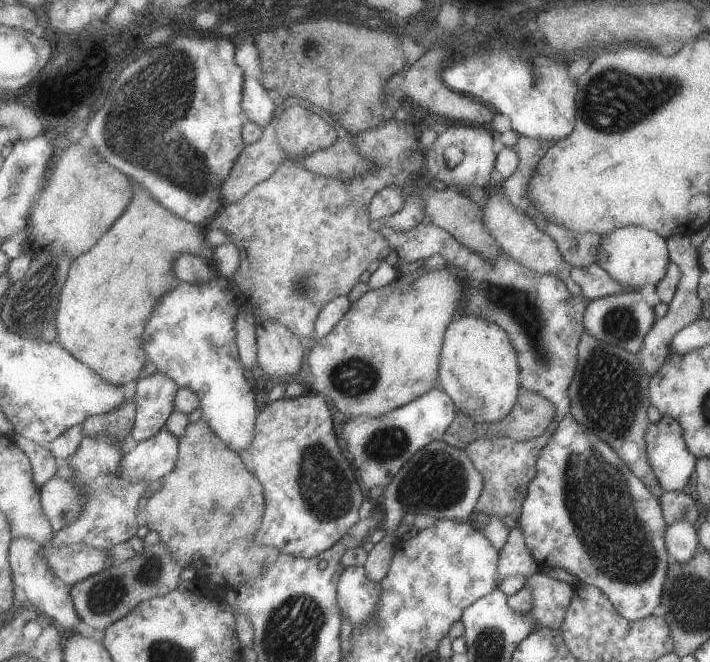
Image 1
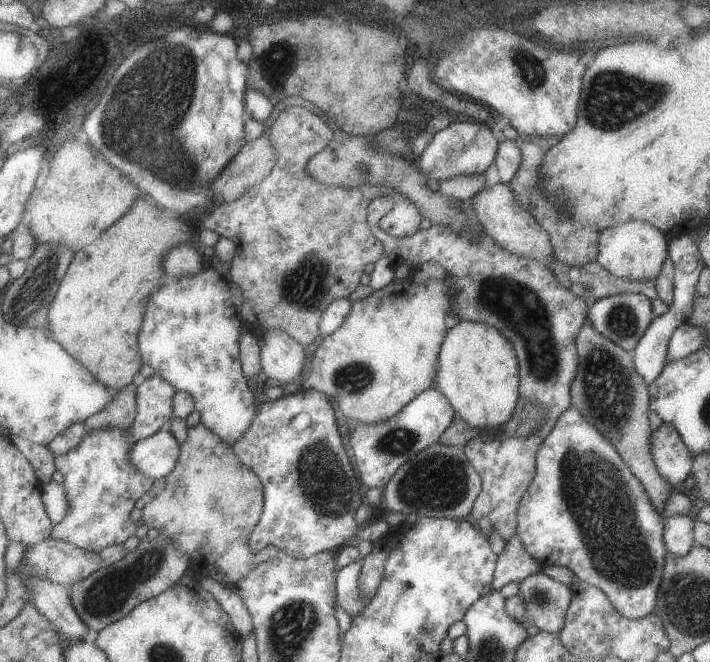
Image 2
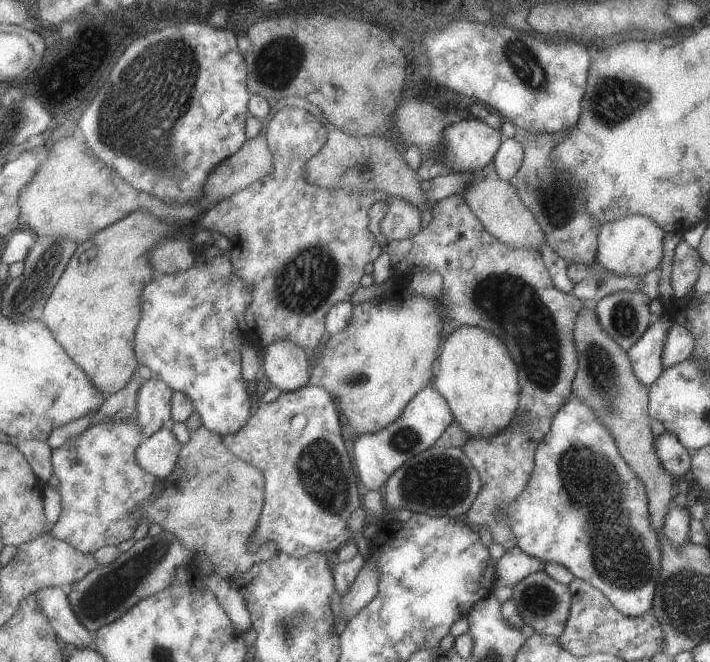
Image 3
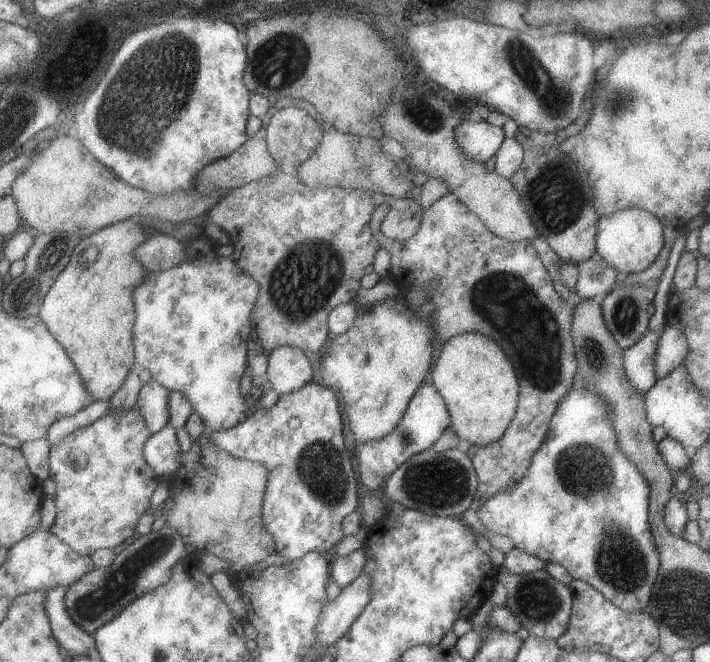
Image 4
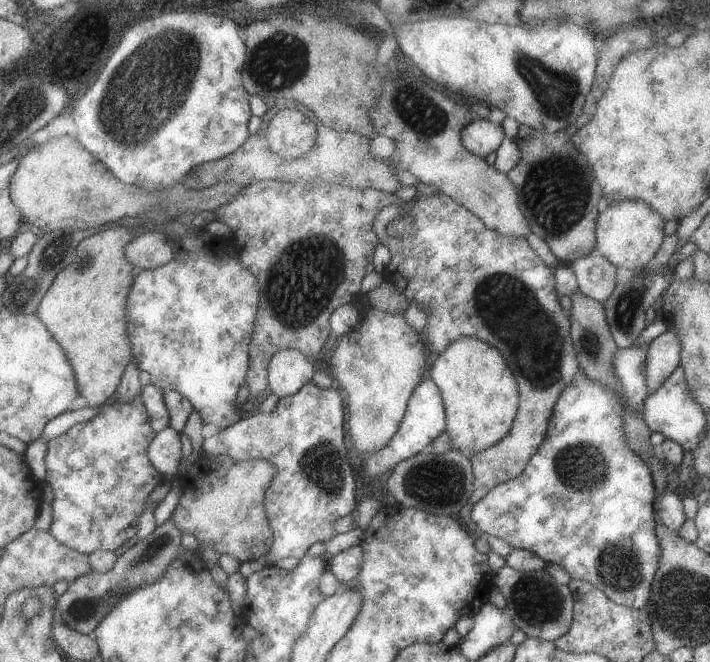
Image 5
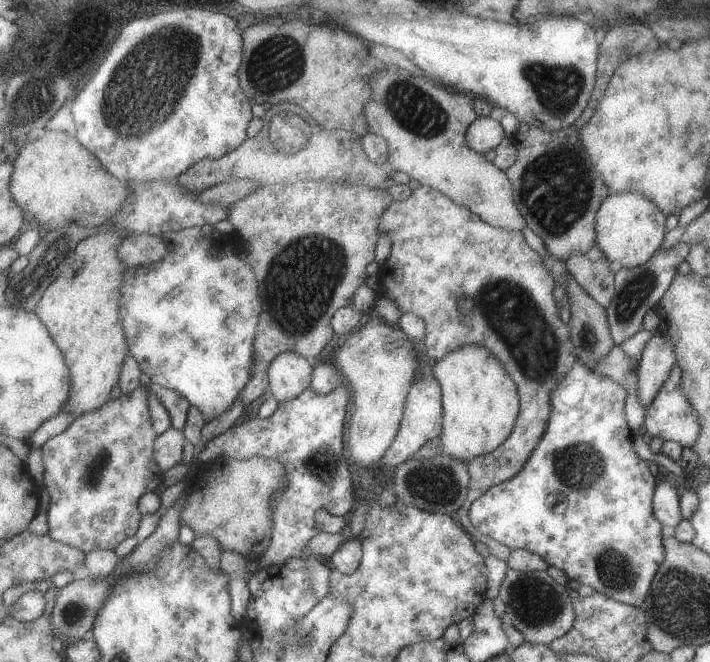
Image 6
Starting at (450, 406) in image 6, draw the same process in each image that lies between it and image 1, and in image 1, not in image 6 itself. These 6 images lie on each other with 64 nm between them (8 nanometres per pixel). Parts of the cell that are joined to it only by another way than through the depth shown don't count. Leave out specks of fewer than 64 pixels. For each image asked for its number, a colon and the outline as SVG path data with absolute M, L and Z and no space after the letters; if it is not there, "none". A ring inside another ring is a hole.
1: M465 312L459 314L445 336L439 388L455 400L461 412L473 416L481 424L505 420L519 404L523 390L519 352L509 332L491 320Z
2: M455 320L453 328L449 330L447 340L443 344L437 388L443 390L449 396L455 410L479 434L481 432L491 432L491 430L497 430L497 428L505 426L509 420L515 418L515 410L519 408L519 400L521 400L521 360L519 360L515 344L503 334L503 330L499 330L491 324Z
3: M463 326L451 330L445 338L439 372L433 384L449 400L457 422L473 438L491 438L505 432L519 416L521 408L521 376L519 364L499 334L481 326Z
4: M465 332L451 338L447 344L441 344L441 356L433 370L433 384L445 396L447 406L453 416L453 426L467 446L489 446L501 440L517 418L521 404L521 378L519 372L507 354L507 350L491 336L479 332Z
5: M459 338L435 360L431 380L439 386L447 406L447 434L453 440L453 450L473 456L511 436L521 410L521 388L499 348L479 338Z

